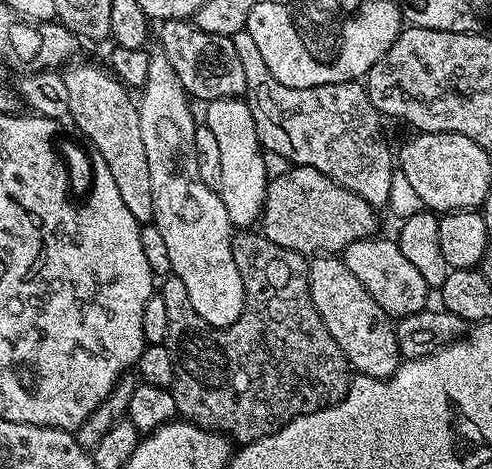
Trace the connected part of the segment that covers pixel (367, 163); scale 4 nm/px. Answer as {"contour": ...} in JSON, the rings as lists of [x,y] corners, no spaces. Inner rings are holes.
{"contour":[[[247,32],[231,38],[245,70],[245,100],[253,111],[259,143],[269,153],[281,155],[292,166],[304,165],[321,171],[338,185],[361,195],[369,204],[386,206],[391,199],[393,149],[383,138],[384,118],[373,107],[359,81],[290,89],[277,83],[269,59],[253,44]]]}

